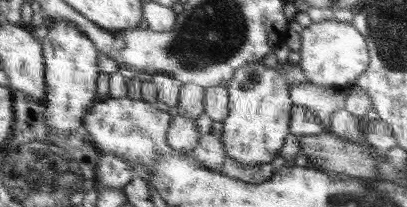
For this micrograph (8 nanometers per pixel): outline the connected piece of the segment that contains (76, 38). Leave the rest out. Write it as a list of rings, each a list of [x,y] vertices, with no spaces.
[[[54,20],[42,41],[45,63],[45,99],[43,118],[49,130],[58,133],[83,134],[83,116],[98,99],[96,83],[99,77],[97,47],[70,20]]]

